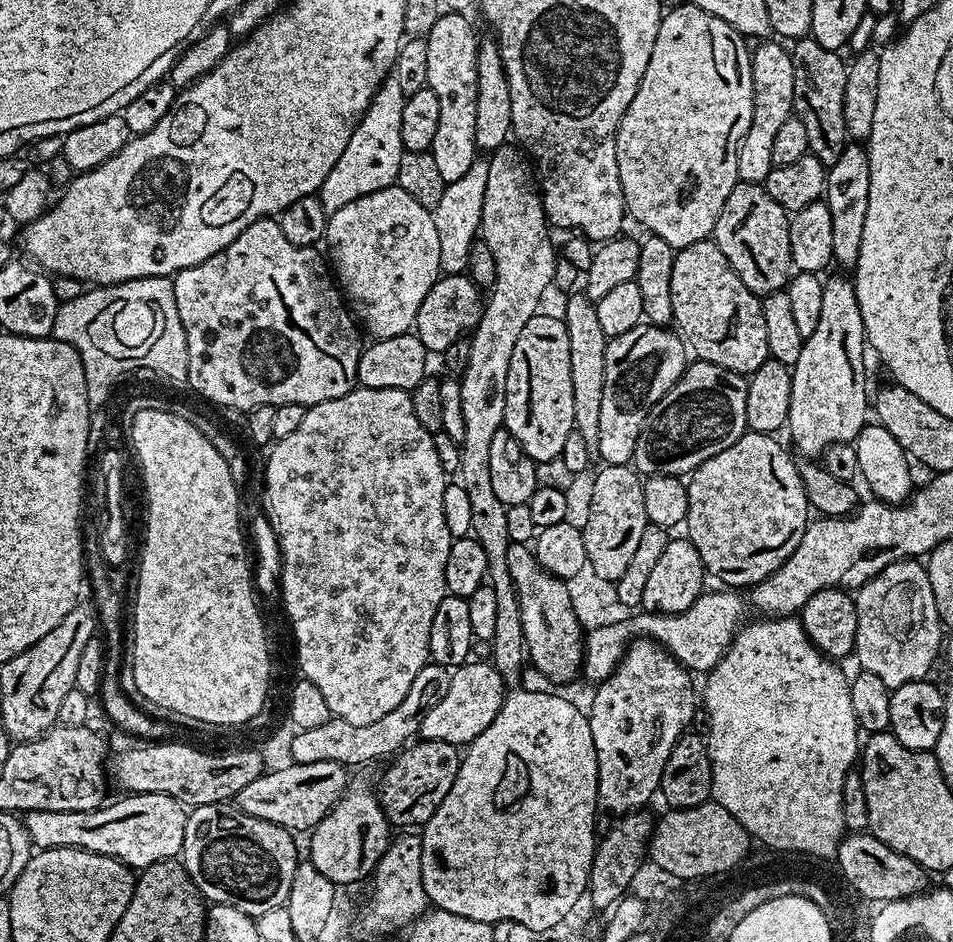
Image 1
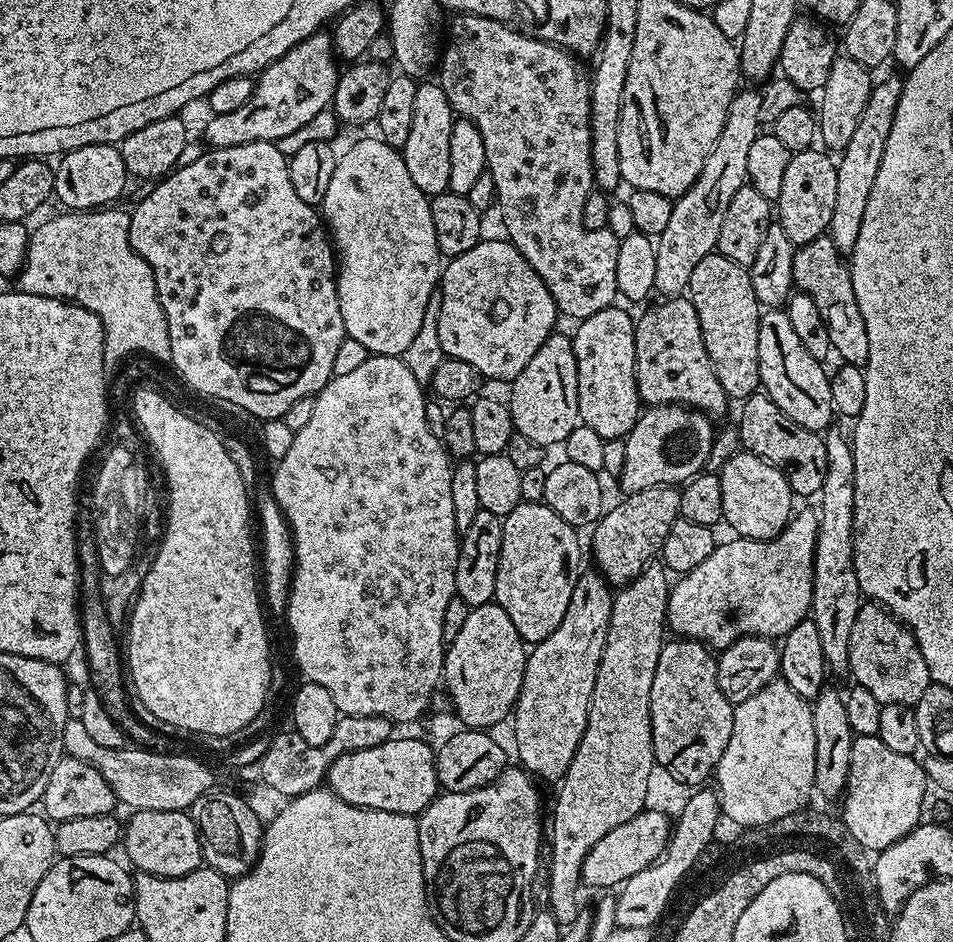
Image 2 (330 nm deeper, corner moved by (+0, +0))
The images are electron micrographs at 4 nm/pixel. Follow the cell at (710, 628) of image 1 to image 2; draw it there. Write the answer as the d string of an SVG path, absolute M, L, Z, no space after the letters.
M797 511L787 526L772 540L731 538L717 543L716 549L694 570L683 573L668 594L667 627L677 637L698 640L712 650L723 650L741 636L782 638L809 615L812 607L812 575L819 515Z

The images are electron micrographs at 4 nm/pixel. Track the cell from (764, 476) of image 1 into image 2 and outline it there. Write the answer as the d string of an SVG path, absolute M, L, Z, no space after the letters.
M737 450L721 468L722 520L733 528L737 537L745 540L772 540L787 526L794 515L792 487L786 482L782 470L770 466L753 452Z

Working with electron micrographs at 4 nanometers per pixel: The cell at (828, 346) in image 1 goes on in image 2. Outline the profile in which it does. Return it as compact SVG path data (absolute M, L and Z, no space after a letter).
M898 75L888 76L884 81L873 83L872 93L866 102L866 110L862 110L862 118L858 118L858 127L850 137L850 143L839 153L836 160L838 174L838 191L834 193L834 214L830 218L827 235L831 236L834 246L841 254L851 254L858 242L858 230L862 230L862 214L866 214L866 202L870 202L870 190L874 190L874 178L878 178L878 170L882 166L882 153L886 151L886 138L890 138L890 126L894 126L894 110L898 106L898 98L902 94L903 79Z

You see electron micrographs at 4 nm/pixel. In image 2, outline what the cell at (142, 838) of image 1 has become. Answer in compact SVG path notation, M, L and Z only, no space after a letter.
M142 809L131 815L122 828L122 849L128 855L127 863L136 872L148 872L151 876L185 876L201 867L200 830L187 811Z

